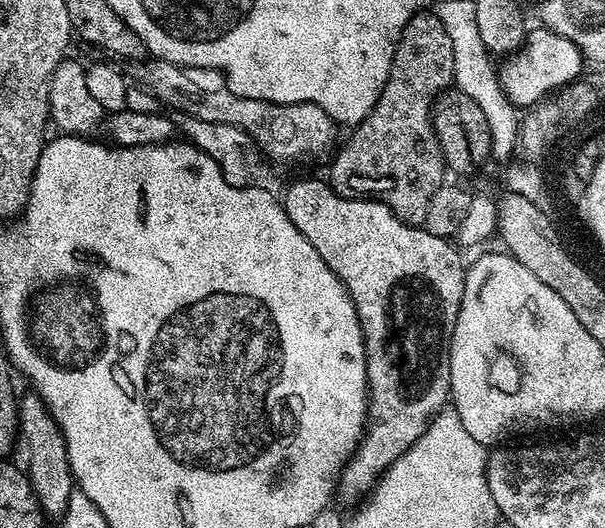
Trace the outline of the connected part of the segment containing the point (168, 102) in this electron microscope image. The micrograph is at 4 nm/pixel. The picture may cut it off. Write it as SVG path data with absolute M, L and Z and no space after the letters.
M150 58L131 63L127 77L143 90L156 97L163 107L184 111L212 123L239 126L253 135L256 145L265 157L288 162L306 156L318 156L335 145L337 125L333 118L311 102L272 102L236 96L226 88L221 91L203 92L184 75L183 67L162 59Z

